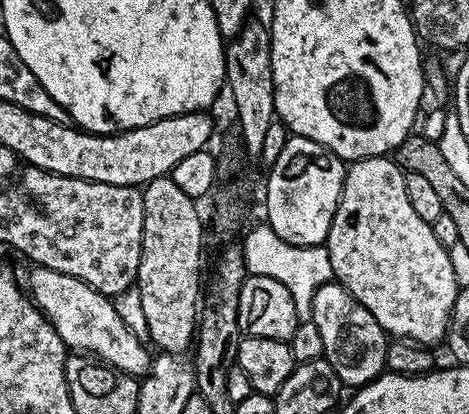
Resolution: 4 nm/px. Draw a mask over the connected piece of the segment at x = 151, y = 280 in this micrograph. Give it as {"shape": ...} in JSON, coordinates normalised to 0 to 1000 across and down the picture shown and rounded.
{"shape":[[[365,425],[328,432],[318,447],[305,449],[307,469],[307,527],[303,529],[303,626],[294,635],[294,664],[286,696],[299,708],[303,722],[303,754],[311,758],[311,790],[316,792],[313,821],[326,836],[335,833],[341,853],[371,853],[392,857],[412,841],[414,816],[420,807],[422,787],[422,739],[431,727],[431,669],[426,679],[426,609],[435,601],[435,543],[426,536],[426,514],[418,507],[420,488],[397,461],[386,461],[380,442],[367,437]]]}

